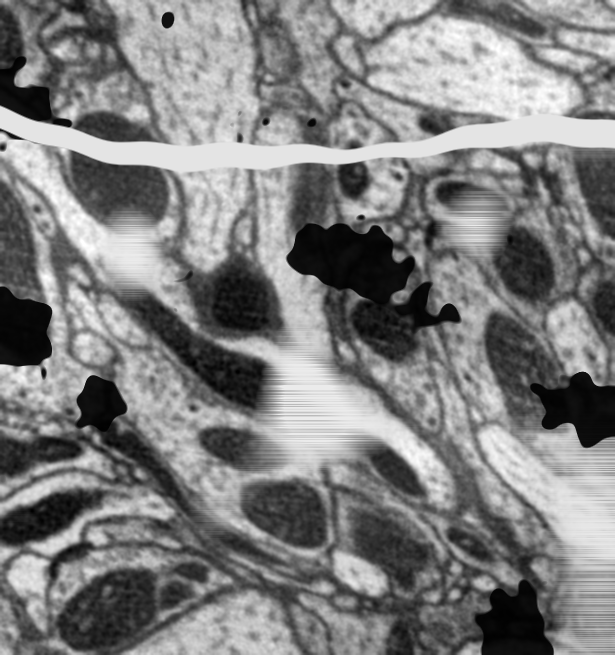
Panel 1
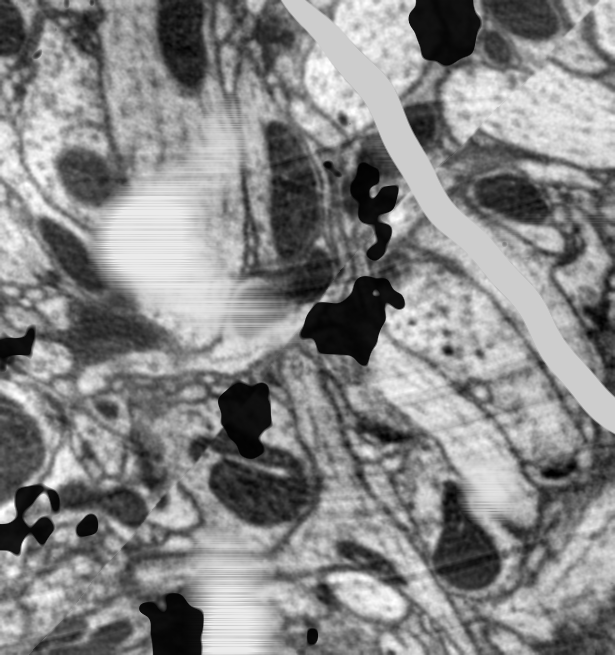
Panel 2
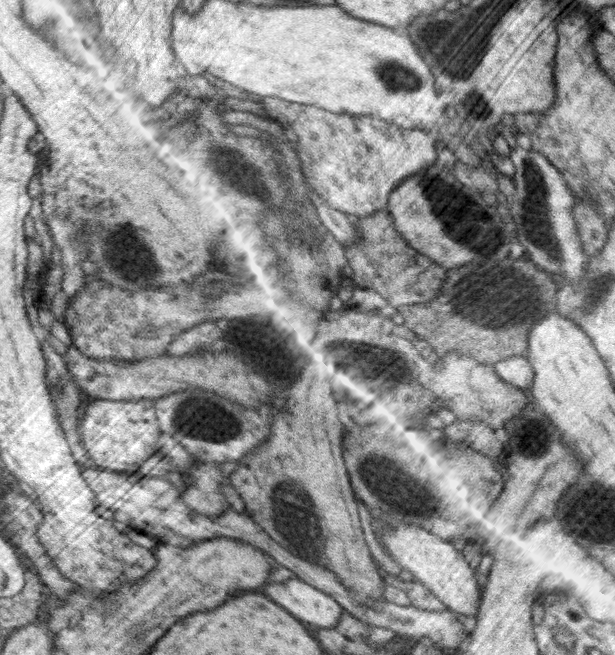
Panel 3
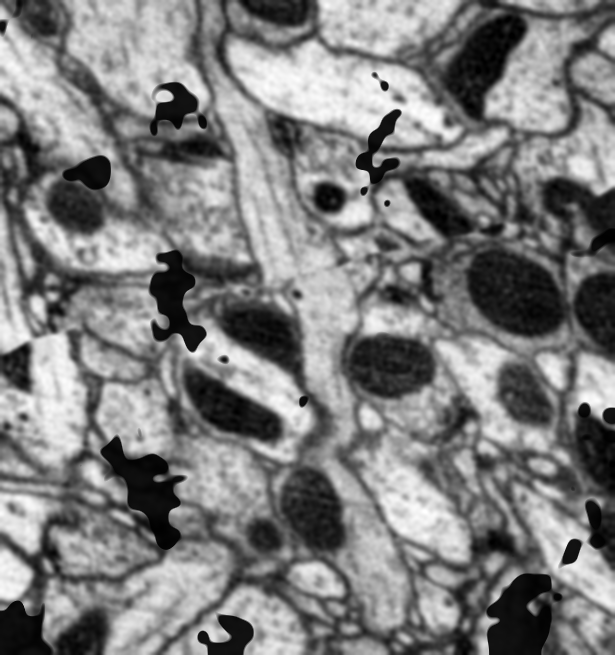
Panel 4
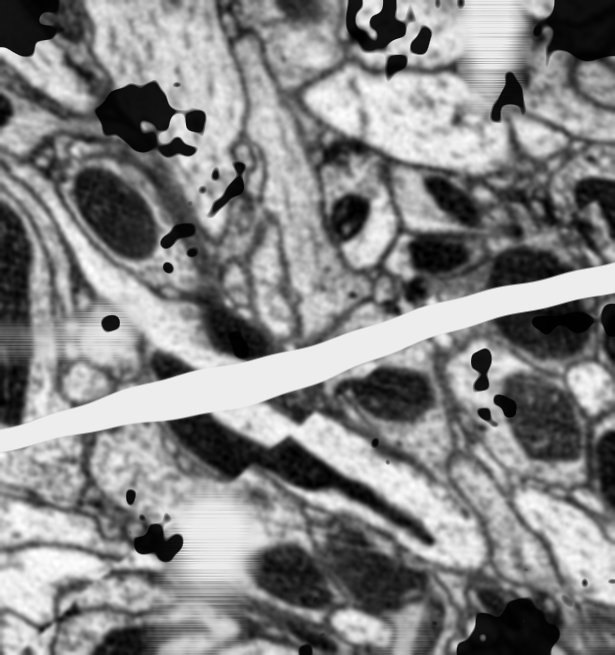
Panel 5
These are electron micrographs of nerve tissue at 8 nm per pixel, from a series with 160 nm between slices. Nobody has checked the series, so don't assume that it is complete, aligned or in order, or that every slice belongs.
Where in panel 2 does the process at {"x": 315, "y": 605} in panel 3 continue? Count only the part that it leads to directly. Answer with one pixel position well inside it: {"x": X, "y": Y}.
{"x": 370, "y": 599}

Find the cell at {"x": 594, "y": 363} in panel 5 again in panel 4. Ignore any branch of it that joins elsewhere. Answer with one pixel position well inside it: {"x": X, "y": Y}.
{"x": 556, "y": 365}

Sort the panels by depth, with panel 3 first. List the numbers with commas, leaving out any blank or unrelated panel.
3, 4, 5, 1, 2

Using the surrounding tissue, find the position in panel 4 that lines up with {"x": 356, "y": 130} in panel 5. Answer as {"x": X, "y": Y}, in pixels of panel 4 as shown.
{"x": 319, "y": 119}

